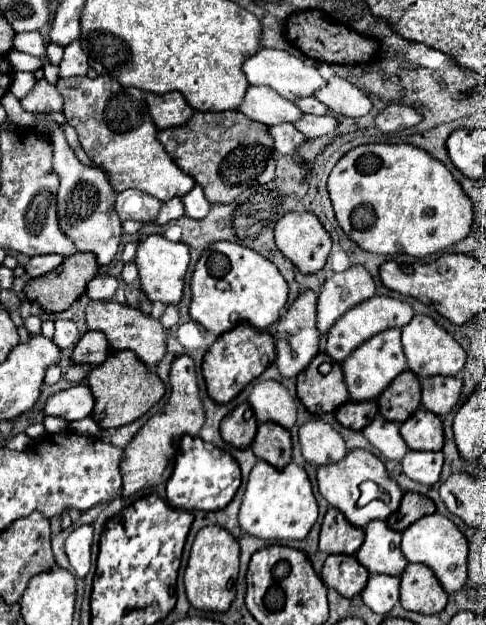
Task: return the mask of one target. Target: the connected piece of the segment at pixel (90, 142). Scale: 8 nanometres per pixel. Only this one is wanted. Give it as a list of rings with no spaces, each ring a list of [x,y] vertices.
[[[111,76],[59,78],[57,90],[65,100],[63,114],[67,124],[77,130],[83,150],[107,172],[107,178],[117,192],[137,188],[165,202],[175,196],[185,196],[185,192],[195,186],[195,180],[173,164],[157,140],[157,128],[149,116],[145,92],[125,88]]]

